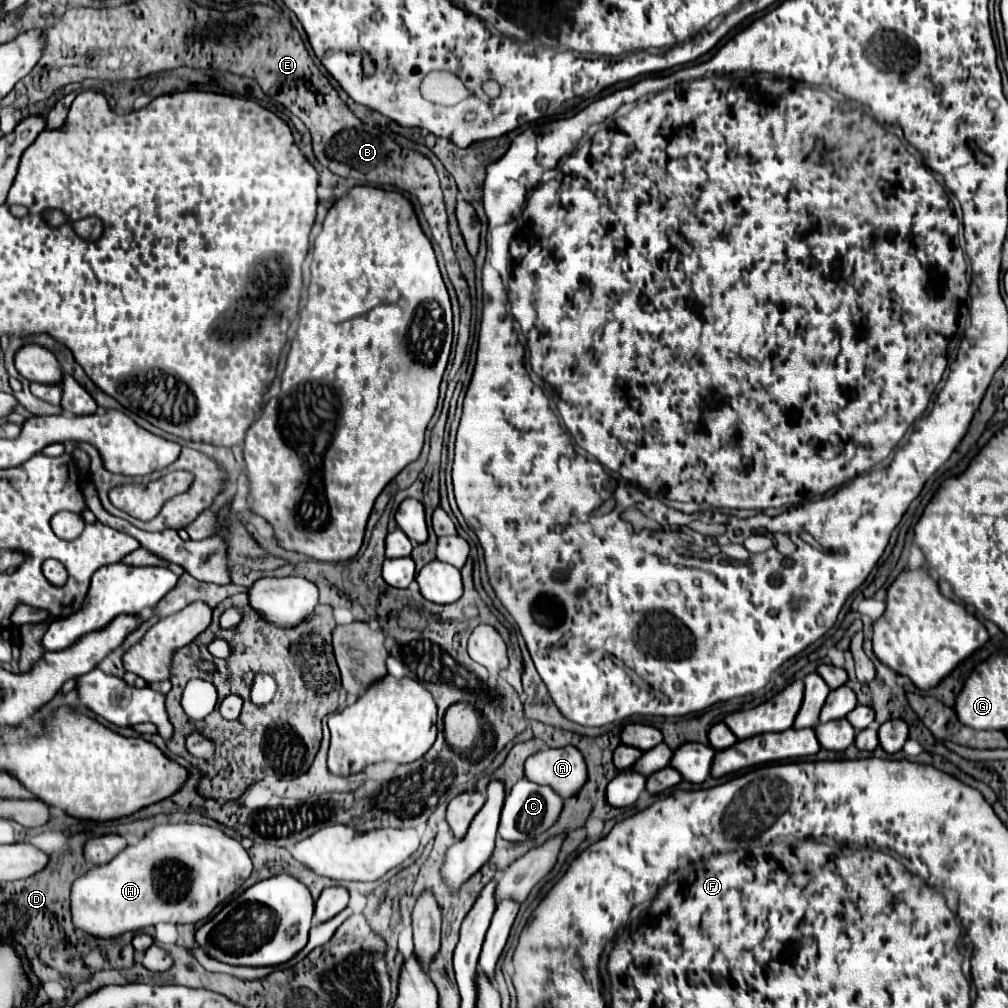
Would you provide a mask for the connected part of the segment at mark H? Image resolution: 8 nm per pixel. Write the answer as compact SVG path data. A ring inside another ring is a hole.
M162 824L150 830L136 846L128 846L114 860L96 866L72 884L72 922L76 928L98 936L116 938L124 932L140 932L158 922L196 924L234 894L252 874L252 860L244 846L218 828L204 824Z

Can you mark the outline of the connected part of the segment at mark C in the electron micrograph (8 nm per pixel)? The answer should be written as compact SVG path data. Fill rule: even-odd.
M522 778L512 786L512 790L504 802L498 834L510 842L522 842L526 838L534 838L536 834L546 832L556 822L556 818L562 810L562 802L564 800L552 788L538 786L526 778Z

